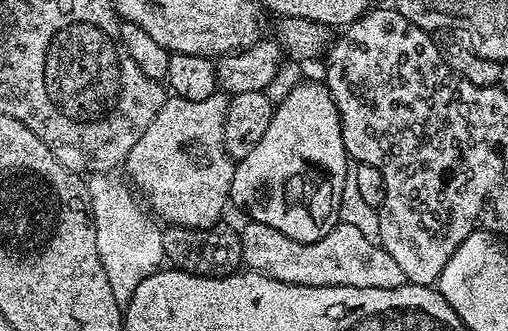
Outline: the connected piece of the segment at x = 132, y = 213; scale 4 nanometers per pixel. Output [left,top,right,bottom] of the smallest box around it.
[87,175,164,303]

